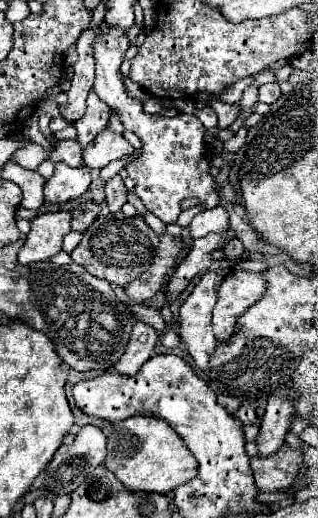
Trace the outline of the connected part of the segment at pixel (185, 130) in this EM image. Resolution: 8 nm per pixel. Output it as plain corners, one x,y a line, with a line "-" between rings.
104,26
104,32
98,34
94,42
96,58
96,80
94,92
102,102
108,104
110,112
120,118
126,130
132,130
142,140
142,154
138,160
126,166
128,178
136,180
134,194
142,198
144,206
156,214
164,224
176,222
182,212
182,200
196,198
204,210
216,208
220,196
216,190
216,180
210,174
210,150
204,142
206,128
204,124
190,114
178,114
172,118
144,112
144,102
126,92
124,78
120,74
120,64
126,50
130,48
126,32
112,26

